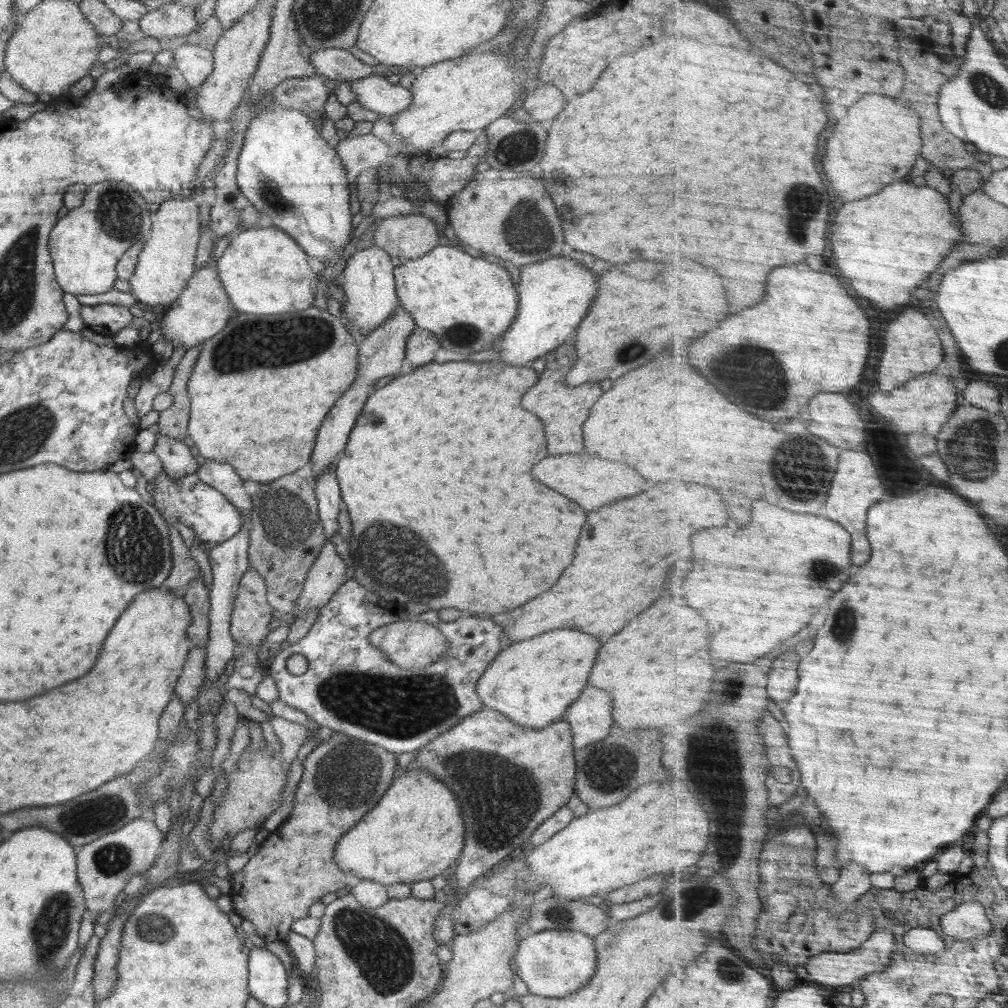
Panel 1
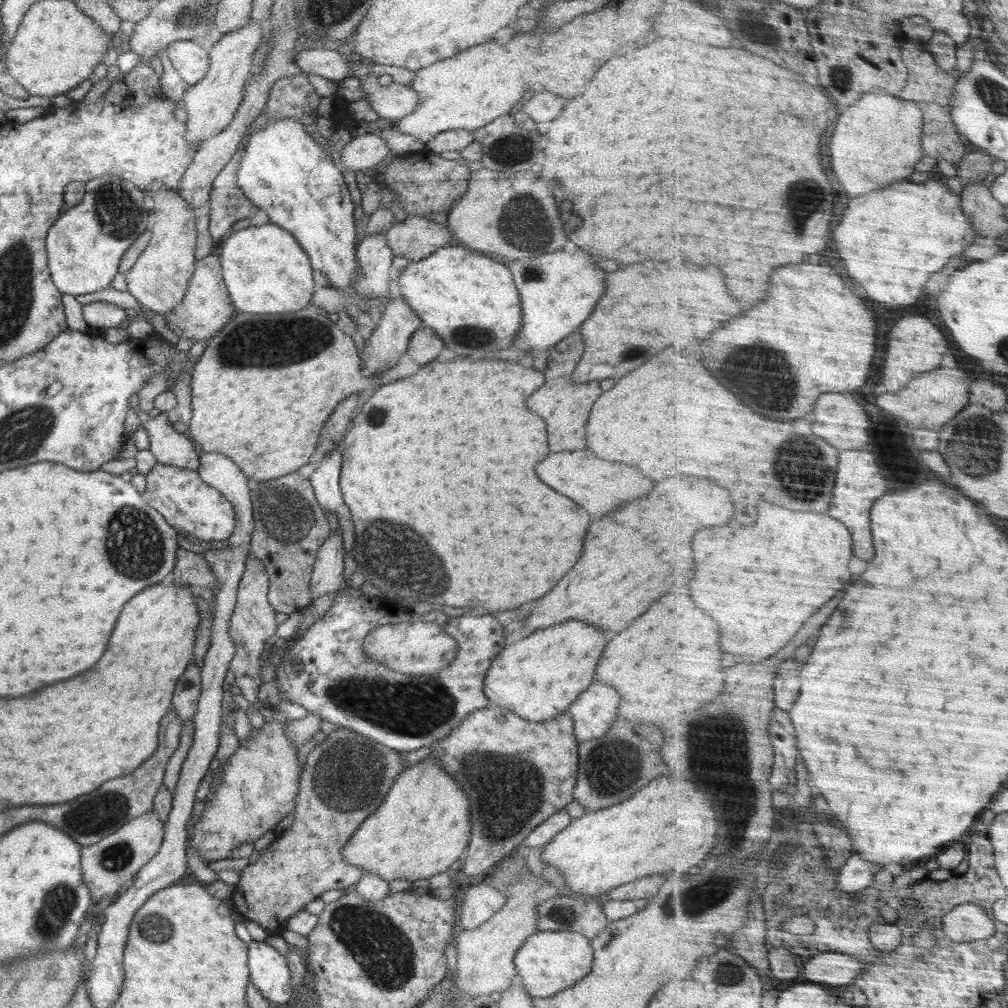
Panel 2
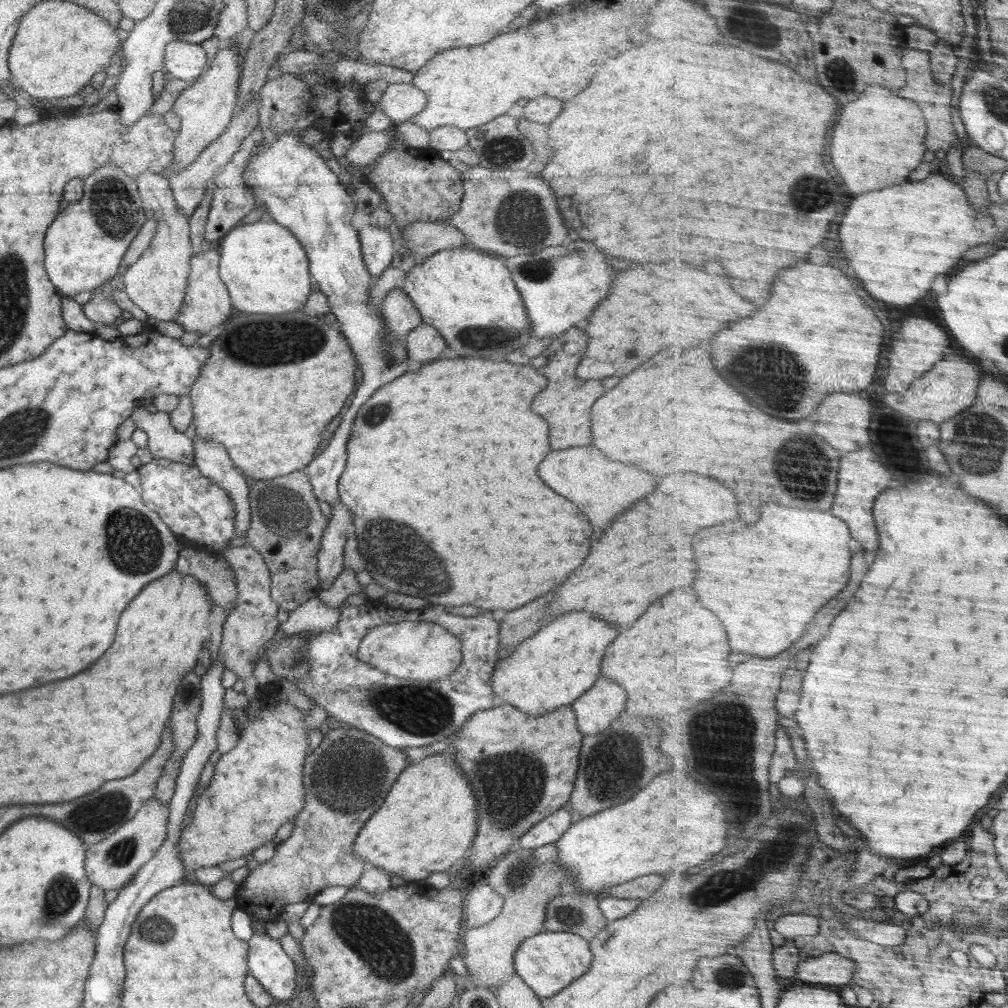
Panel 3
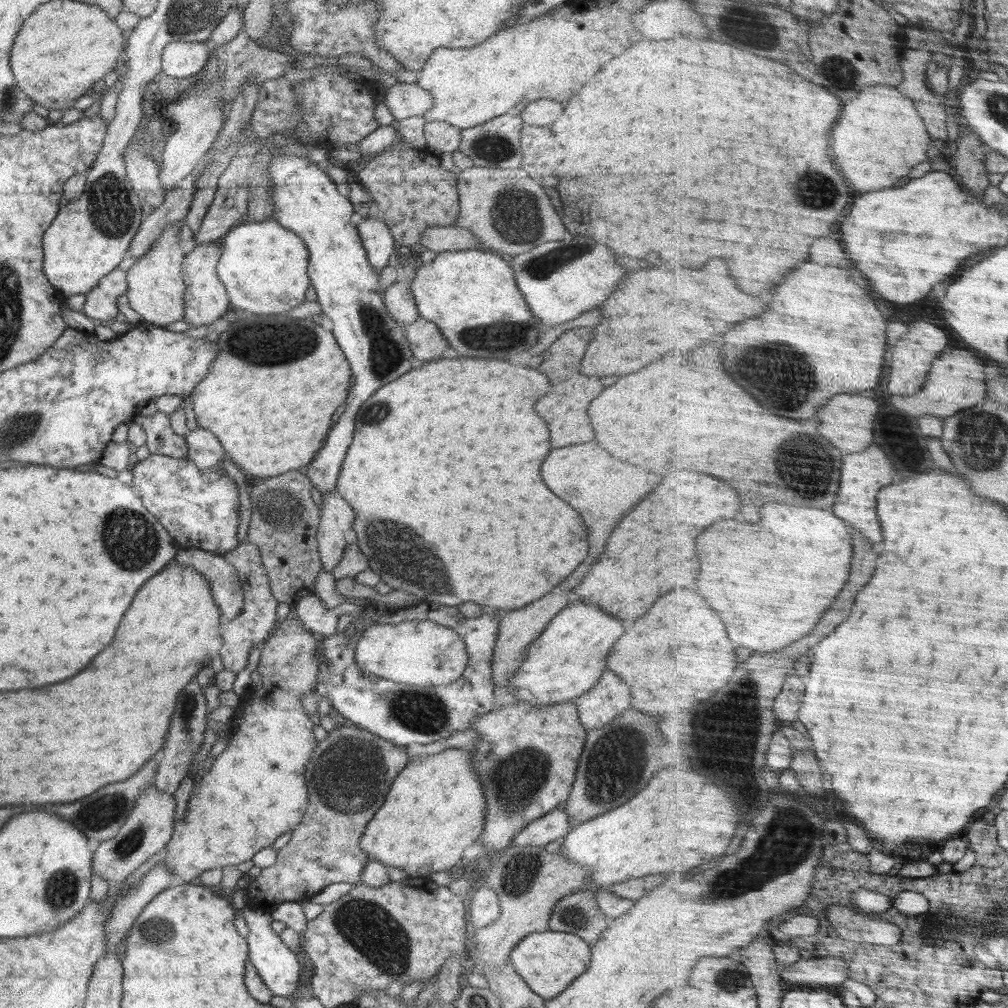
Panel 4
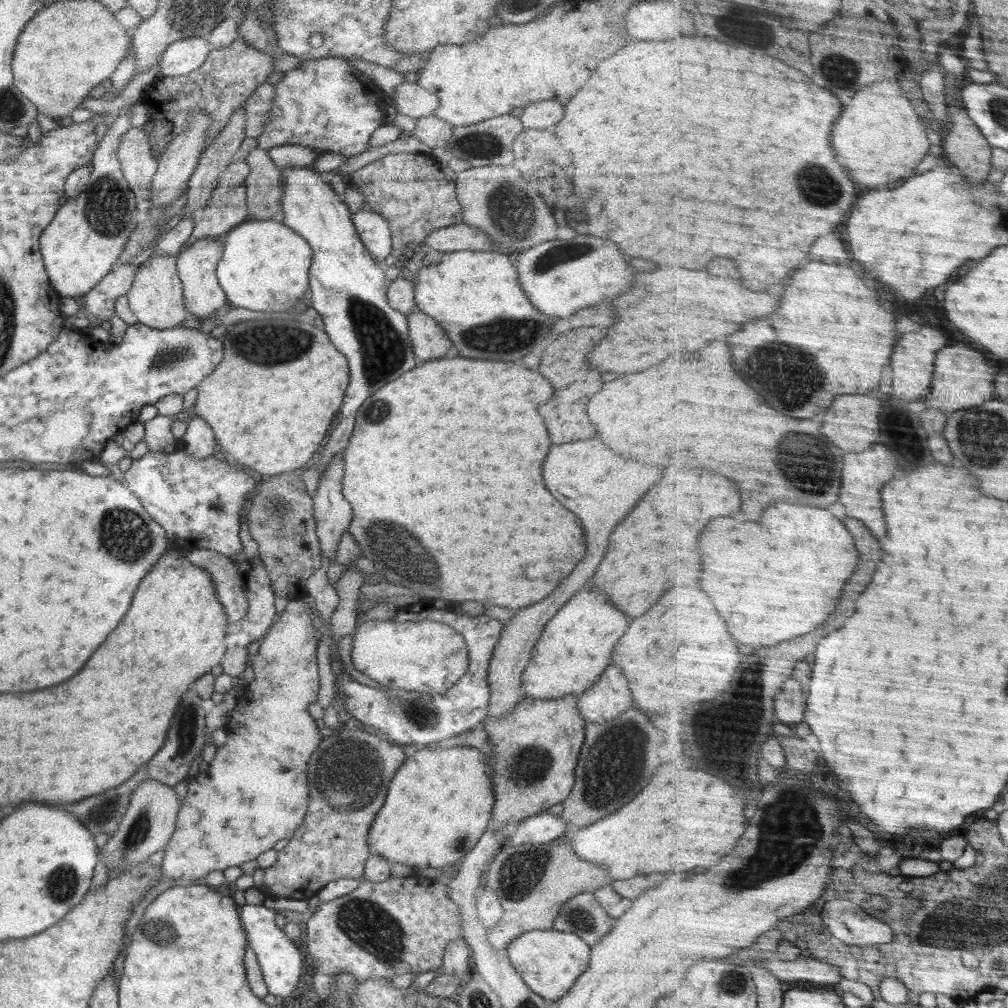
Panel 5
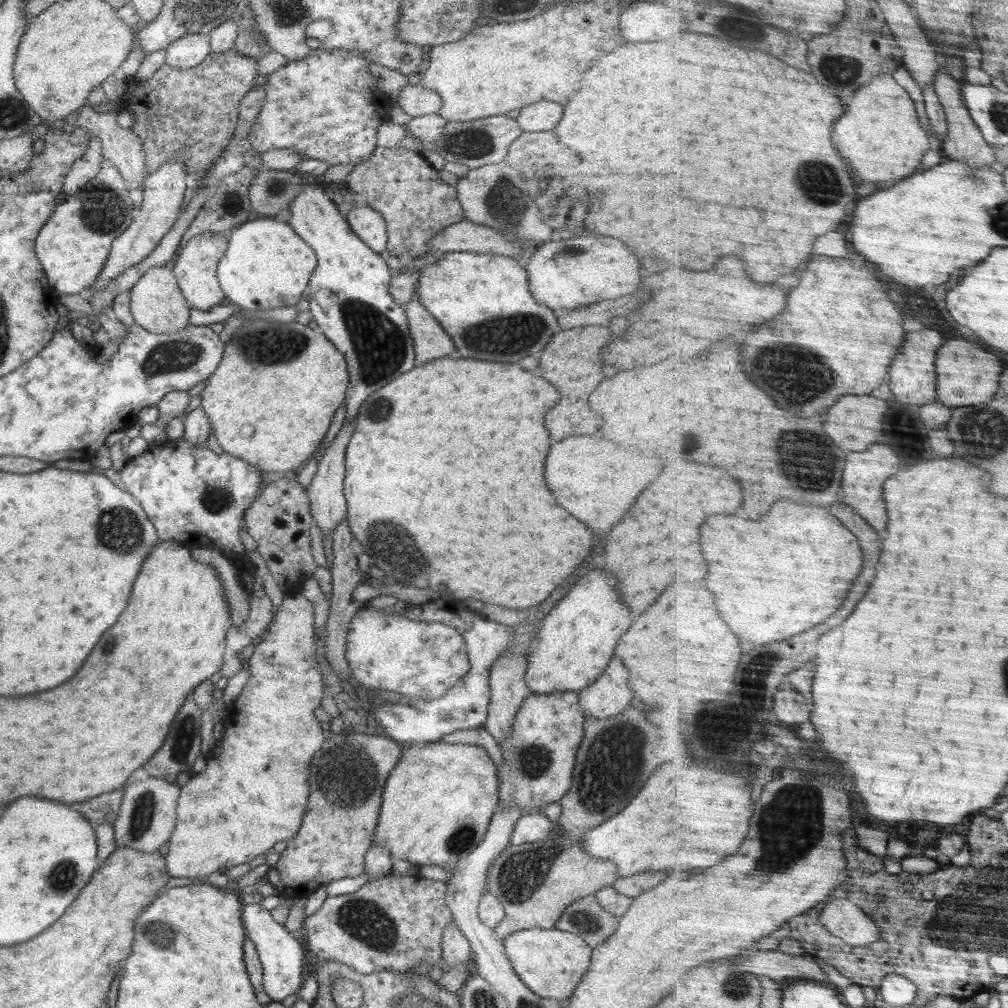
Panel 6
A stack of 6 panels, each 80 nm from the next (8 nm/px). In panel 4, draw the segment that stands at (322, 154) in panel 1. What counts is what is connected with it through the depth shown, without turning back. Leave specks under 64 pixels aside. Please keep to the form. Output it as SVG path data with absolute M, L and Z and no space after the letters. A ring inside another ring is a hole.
M272 153L270 165L268 165L268 178L273 185L272 202L275 206L273 218L278 220L280 226L294 232L304 241L309 252L307 273L312 286L314 286L316 299L322 314L326 314L332 321L332 334L349 362L351 374L354 376L354 384L352 384L352 388L349 388L348 396L342 407L342 416L338 418L336 426L328 434L328 440L324 442L318 455L308 466L307 477L323 496L324 493L336 491L344 457L348 446L351 446L353 441L352 436L358 409L368 400L368 396L372 396L380 386L396 380L398 376L412 370L410 360L412 360L413 354L405 335L405 329L390 316L389 310L382 301L384 288L380 285L379 272L370 264L359 233L350 223L350 216L353 213L352 203L346 197L342 197L335 182L316 163L308 161L303 156L275 153Z

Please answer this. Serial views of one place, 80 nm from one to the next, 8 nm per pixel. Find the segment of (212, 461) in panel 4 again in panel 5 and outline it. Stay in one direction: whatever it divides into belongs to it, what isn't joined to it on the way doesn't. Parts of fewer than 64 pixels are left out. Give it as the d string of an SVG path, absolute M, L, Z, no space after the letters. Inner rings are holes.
M196 414L187 422L187 429L180 440L184 450L197 459L213 455L217 443L208 423Z

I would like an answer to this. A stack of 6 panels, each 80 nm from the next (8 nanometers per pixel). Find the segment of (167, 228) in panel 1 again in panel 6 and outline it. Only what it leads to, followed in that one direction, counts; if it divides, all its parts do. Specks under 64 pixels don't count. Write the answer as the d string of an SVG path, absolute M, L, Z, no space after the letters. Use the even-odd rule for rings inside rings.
M88 104L81 106L77 111L78 117L73 125L87 128L90 136L98 138L102 146L103 156L116 165L127 184L132 183L132 188L143 191L144 180L148 178L150 173L148 173L148 168L146 168L146 164L148 164L147 155L143 152L143 144L139 140L139 136L131 128L122 128L118 125L116 112L97 112L92 107L89 107ZM165 264L139 273L138 282L129 290L129 294L135 324L148 332L172 334L186 328L191 323L189 321L190 305L179 289L173 269Z

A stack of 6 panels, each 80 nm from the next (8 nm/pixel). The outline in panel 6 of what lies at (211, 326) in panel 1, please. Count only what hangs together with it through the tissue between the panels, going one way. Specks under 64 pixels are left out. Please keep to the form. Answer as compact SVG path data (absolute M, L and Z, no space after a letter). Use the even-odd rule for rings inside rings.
M204 232L192 237L186 246L179 250L173 266L179 289L190 305L200 310L208 310L211 306L221 305L225 294L221 289L216 271L220 259L225 255L228 239L218 232Z

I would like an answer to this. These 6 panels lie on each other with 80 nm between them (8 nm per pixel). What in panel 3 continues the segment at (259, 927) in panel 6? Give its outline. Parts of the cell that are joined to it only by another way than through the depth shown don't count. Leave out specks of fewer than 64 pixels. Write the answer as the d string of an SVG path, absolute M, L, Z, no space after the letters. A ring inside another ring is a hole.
M254 933L248 943L249 973L258 980L276 1003L288 1004L297 986L294 961L277 939L268 933Z

